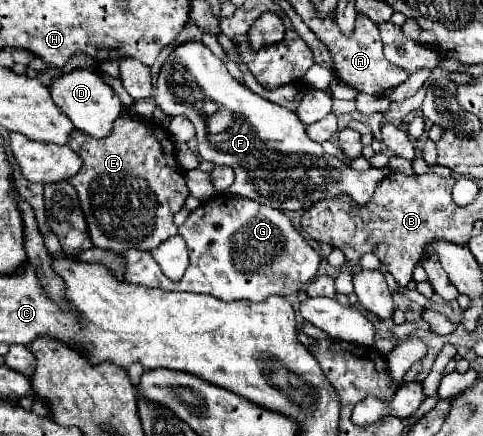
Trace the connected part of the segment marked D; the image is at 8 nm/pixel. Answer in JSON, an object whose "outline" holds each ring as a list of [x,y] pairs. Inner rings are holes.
{"outline":[[[75,68],[69,74],[61,74],[55,76],[49,84],[49,92],[53,102],[69,116],[69,120],[73,122],[75,128],[87,132],[89,136],[95,138],[103,138],[111,132],[113,120],[121,114],[123,104],[121,100],[115,96],[115,92],[103,82],[103,78],[93,72],[93,70],[85,70],[85,68]]]}

